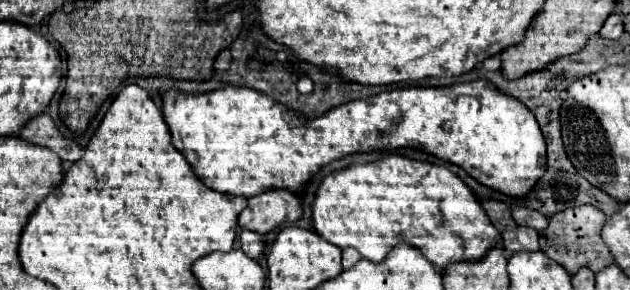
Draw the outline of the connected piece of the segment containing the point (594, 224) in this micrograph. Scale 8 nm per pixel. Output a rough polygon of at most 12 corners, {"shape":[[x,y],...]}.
{"shape":[[576,206],[550,218],[540,250],[576,274],[614,262],[606,216]]}

